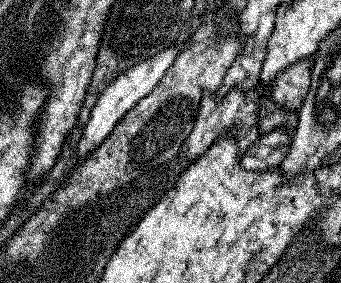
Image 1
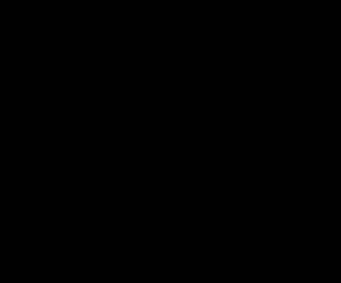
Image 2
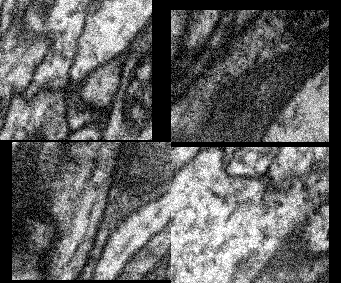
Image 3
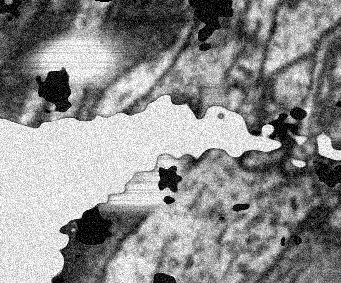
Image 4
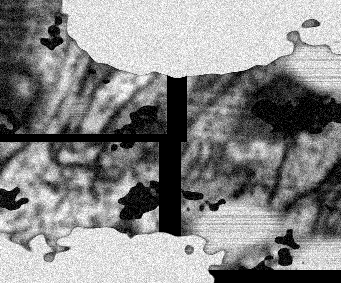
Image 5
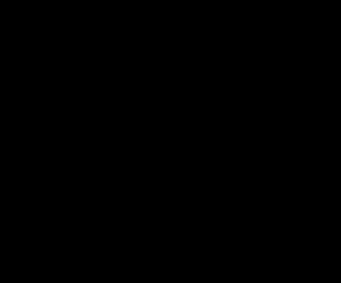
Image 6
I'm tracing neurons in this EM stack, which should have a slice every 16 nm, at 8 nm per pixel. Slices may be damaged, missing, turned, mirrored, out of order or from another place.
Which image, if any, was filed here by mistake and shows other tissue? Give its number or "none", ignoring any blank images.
none

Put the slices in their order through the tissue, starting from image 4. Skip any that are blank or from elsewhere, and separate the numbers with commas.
4, 1, 3, 5

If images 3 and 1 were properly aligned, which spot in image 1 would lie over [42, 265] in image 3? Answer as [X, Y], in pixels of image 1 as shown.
[31, 127]

